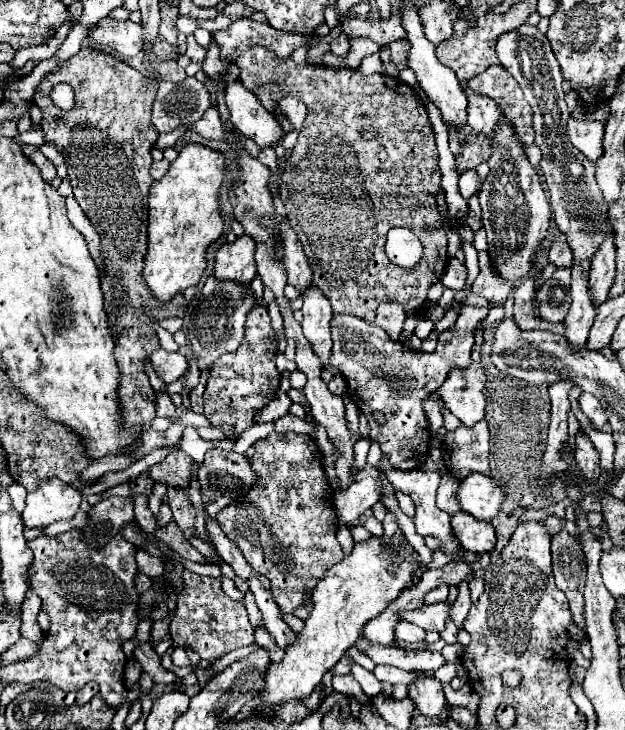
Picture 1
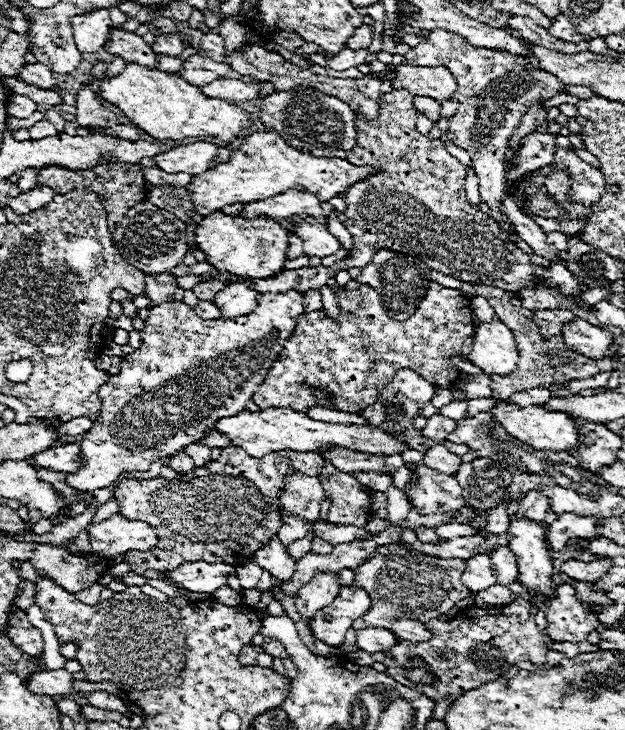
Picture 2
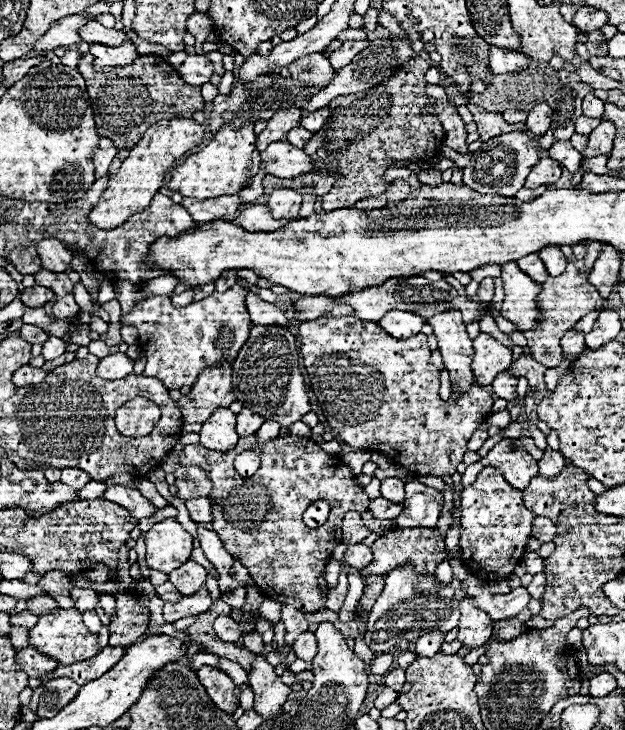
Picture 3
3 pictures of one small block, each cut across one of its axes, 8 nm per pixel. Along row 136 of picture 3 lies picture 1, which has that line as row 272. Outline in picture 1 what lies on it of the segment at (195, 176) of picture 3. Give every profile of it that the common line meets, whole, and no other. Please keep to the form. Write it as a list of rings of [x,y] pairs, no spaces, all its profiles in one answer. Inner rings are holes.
[[[246,234],[238,236],[232,244],[222,244],[214,250],[214,276],[216,280],[232,280],[244,286],[256,278],[254,240]]]

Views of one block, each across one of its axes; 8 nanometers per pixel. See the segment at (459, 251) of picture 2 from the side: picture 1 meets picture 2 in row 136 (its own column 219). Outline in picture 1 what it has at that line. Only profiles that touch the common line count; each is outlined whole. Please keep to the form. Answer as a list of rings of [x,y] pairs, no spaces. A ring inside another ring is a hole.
[[[254,304],[246,316],[246,324],[244,324],[246,332],[244,332],[244,340],[240,344],[240,348],[232,354],[222,354],[212,366],[210,366],[210,378],[206,384],[206,392],[204,392],[204,416],[214,424],[214,426],[234,426],[234,428],[222,428],[230,438],[230,434],[240,436],[246,428],[252,426],[254,416],[258,410],[262,410],[264,406],[268,406],[268,402],[276,396],[278,388],[280,388],[280,372],[276,370],[276,336],[270,328],[270,316],[268,310],[264,306]]]

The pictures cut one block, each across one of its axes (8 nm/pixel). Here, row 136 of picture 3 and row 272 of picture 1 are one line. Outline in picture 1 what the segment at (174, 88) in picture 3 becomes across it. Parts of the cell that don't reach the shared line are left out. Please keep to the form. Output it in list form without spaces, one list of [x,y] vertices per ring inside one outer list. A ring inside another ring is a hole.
[[[80,50],[74,58],[70,58],[62,70],[48,74],[46,80],[38,86],[34,92],[34,102],[42,110],[42,134],[46,144],[58,146],[60,154],[64,156],[64,162],[68,166],[68,178],[74,188],[74,198],[84,210],[84,214],[90,218],[92,226],[100,234],[102,240],[102,262],[106,266],[106,272],[102,274],[102,292],[106,300],[106,314],[110,322],[110,330],[116,338],[116,362],[120,368],[120,388],[118,388],[118,398],[120,398],[120,414],[124,420],[124,426],[148,426],[150,420],[156,416],[156,396],[152,392],[152,386],[148,382],[148,376],[144,372],[144,356],[150,356],[154,350],[160,348],[158,338],[154,334],[154,328],[150,324],[152,318],[172,318],[172,316],[184,316],[186,312],[186,300],[180,296],[160,302],[156,300],[148,286],[144,284],[142,278],[142,266],[144,266],[144,254],[148,248],[148,188],[154,182],[150,176],[150,148],[154,146],[158,132],[152,128],[150,112],[152,112],[152,102],[156,96],[158,84],[150,82],[148,76],[142,72],[134,70],[132,66],[114,60],[112,56],[106,56],[104,52],[98,50]],[[56,84],[70,84],[74,90],[74,108],[70,112],[60,110],[52,98],[50,92]]]

